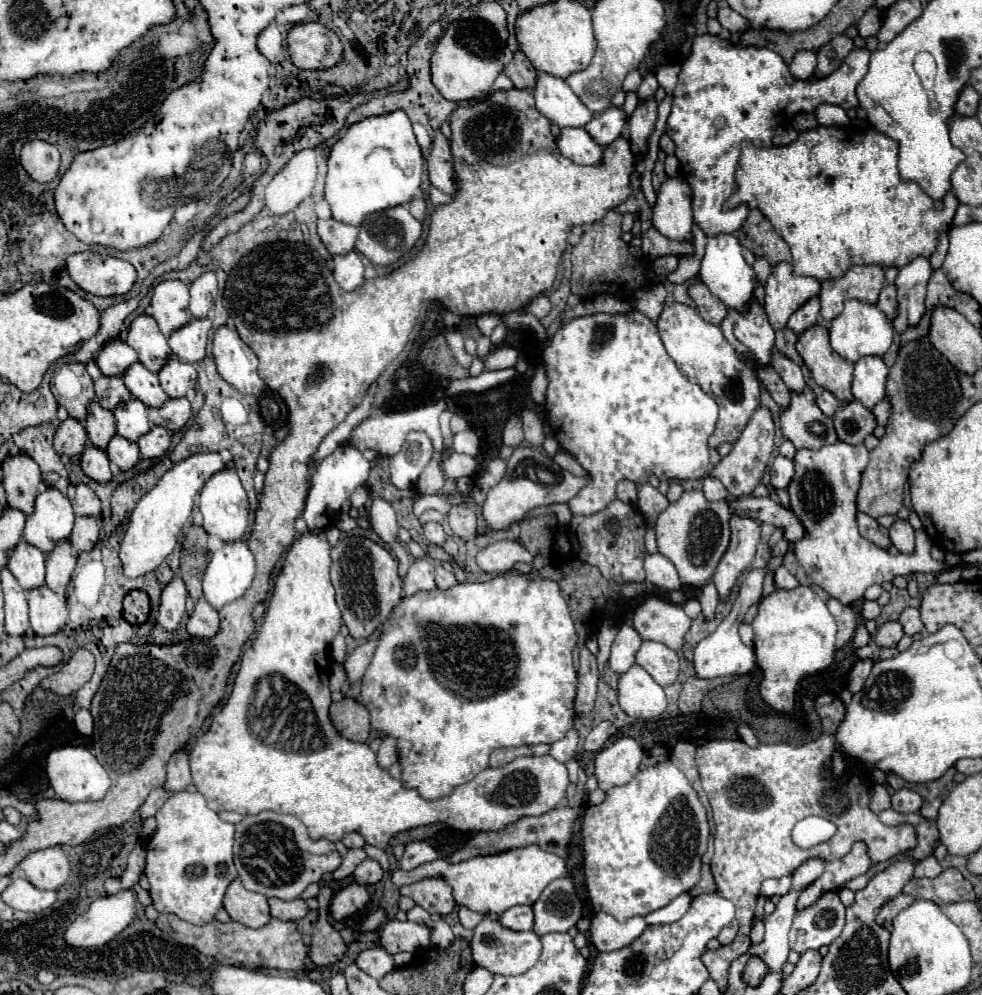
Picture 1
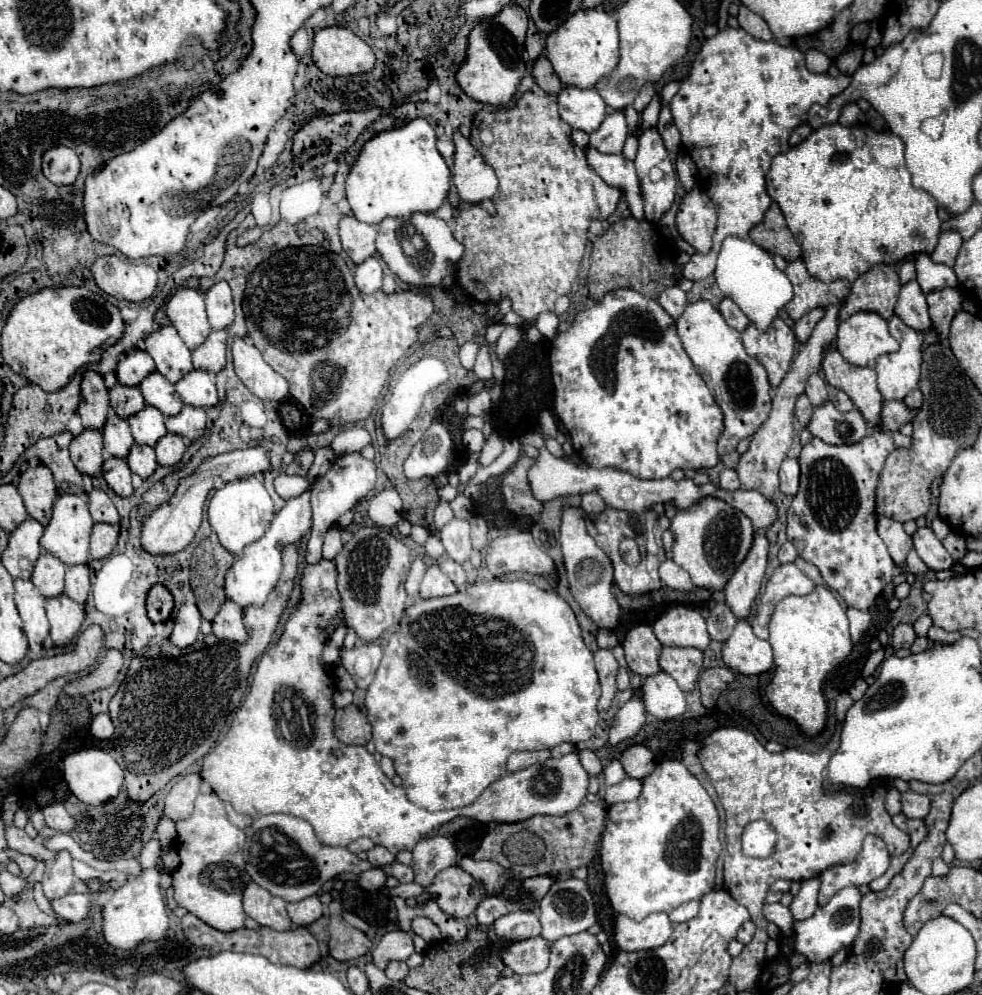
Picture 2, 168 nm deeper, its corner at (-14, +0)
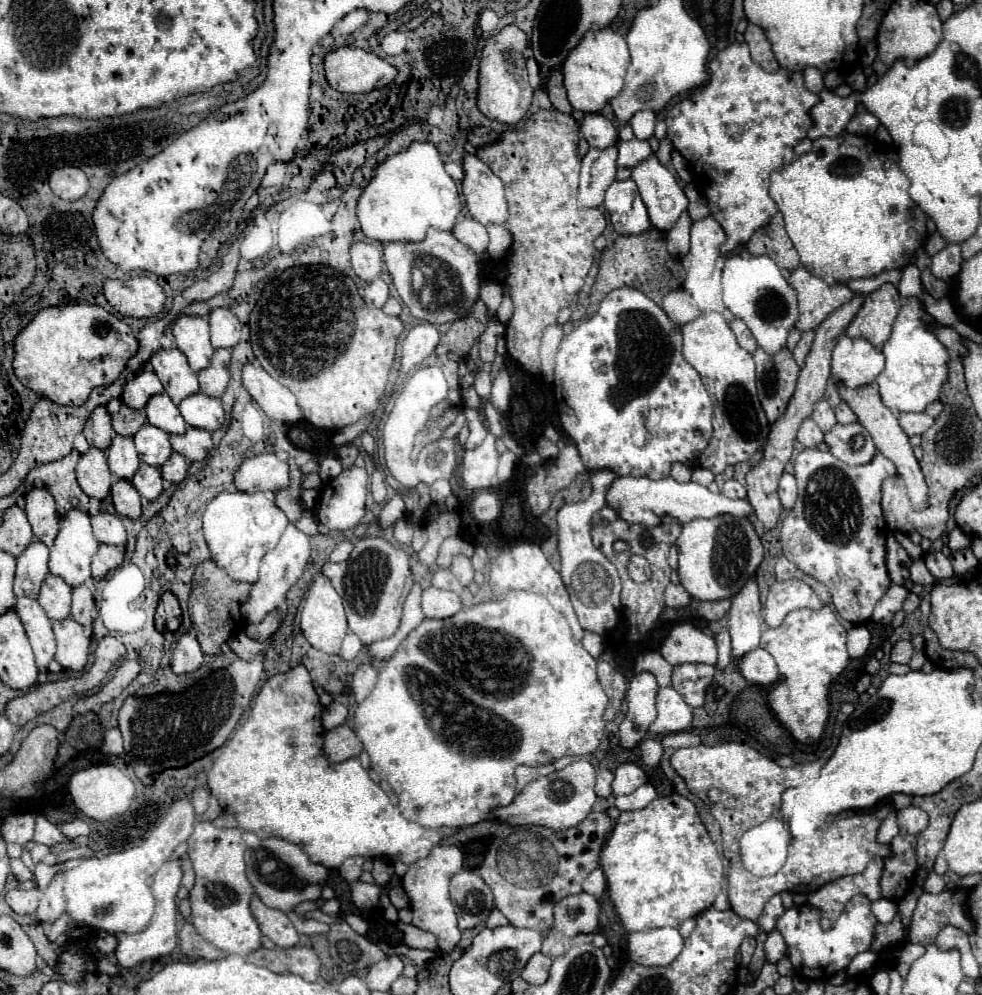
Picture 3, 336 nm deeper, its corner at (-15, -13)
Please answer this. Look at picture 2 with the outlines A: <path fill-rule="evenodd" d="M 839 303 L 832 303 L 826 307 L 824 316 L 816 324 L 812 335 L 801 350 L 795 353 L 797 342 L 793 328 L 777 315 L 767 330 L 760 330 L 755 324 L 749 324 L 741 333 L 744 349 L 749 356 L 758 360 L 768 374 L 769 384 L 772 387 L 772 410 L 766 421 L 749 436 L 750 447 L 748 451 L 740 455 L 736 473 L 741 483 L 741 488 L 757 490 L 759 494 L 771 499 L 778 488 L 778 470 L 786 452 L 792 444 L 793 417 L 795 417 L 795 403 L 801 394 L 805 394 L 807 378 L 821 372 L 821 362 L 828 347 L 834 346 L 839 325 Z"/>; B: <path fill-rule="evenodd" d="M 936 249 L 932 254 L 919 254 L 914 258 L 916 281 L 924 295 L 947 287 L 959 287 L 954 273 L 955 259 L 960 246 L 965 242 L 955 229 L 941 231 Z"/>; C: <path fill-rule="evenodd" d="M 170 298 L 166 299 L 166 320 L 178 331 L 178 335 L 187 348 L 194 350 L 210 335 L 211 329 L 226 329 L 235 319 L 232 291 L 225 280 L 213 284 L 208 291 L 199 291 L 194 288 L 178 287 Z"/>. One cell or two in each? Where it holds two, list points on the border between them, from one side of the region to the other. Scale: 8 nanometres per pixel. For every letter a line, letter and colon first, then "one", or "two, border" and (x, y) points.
A: two, border (796, 353), (792, 357), (792, 361), (779, 384), (772, 388)
B: two, border (929, 255), (934, 261), (952, 267)
C: two, border (202, 292), (204, 311), (211, 328)

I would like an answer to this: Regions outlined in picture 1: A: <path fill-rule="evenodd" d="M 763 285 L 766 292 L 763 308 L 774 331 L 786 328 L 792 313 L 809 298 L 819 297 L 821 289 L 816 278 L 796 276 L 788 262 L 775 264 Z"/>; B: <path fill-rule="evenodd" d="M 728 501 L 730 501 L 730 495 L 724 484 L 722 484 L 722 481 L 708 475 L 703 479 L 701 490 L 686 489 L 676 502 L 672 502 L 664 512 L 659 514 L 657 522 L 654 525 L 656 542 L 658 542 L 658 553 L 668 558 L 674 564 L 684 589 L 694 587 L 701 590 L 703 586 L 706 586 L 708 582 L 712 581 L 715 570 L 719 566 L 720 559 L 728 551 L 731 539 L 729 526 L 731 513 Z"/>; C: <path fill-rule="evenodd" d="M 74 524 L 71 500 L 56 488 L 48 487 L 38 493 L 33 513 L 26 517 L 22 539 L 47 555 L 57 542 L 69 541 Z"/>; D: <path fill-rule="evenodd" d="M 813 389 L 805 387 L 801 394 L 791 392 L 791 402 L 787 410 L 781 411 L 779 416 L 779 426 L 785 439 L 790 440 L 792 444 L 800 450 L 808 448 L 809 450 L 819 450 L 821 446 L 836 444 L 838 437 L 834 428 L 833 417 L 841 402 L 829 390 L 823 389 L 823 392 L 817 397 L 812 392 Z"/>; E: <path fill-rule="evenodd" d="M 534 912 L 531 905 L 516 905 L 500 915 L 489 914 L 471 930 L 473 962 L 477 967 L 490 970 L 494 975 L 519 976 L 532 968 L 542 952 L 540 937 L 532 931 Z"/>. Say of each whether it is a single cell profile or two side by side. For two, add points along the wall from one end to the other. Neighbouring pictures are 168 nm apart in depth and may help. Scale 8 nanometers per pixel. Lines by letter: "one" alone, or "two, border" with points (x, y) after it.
A: one
B: two, border (701, 490), (709, 501), (729, 499)
C: one
D: two, border (817, 397), (815, 399), (817, 407), (825, 415), (832, 417)
E: two, border (496, 916), (504, 926), (510, 929), (531, 931)

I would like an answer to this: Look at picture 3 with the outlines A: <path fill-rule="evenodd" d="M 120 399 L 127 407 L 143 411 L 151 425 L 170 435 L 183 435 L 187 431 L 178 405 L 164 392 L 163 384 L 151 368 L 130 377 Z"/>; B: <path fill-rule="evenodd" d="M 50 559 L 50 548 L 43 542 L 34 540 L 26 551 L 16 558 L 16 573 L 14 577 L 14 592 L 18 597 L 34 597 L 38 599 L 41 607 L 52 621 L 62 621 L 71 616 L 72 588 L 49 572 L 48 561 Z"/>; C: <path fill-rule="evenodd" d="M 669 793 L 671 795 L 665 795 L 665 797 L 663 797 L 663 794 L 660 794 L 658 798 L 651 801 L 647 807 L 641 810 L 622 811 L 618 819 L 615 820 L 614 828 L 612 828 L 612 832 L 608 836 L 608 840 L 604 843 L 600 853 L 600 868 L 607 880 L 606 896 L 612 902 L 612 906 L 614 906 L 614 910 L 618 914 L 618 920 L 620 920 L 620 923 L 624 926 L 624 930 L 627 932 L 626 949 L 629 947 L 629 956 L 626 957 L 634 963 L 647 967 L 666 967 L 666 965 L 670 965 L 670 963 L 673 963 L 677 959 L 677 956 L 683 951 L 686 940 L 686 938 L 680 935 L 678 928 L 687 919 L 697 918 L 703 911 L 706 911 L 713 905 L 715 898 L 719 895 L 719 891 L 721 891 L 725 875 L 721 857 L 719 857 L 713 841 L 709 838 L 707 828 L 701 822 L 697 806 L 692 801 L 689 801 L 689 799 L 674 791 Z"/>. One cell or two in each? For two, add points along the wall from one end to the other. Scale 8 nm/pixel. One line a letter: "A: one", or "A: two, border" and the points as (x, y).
A: two, border (164, 392), (155, 394), (146, 403), (143, 410)
B: two, border (50, 572), (42, 581), (36, 598)
C: two, border (677, 928), (663, 926), (627, 933)

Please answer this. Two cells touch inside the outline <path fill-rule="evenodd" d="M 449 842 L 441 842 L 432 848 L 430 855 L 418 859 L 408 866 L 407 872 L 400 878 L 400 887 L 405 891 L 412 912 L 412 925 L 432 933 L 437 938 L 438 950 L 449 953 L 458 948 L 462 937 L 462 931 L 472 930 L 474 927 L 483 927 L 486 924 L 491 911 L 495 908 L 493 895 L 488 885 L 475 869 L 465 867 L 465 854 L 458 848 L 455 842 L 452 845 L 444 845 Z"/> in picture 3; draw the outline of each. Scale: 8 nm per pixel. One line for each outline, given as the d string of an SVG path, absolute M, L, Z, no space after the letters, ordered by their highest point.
M441 842L432 848L430 855L418 859L408 866L407 872L400 878L400 887L405 891L412 912L412 925L432 933L437 938L438 950L442 953L449 953L458 948L458 943L462 937L462 931L458 927L458 914L456 914L456 904L450 898L450 881L454 875L465 867L465 854L458 848L455 842L452 845L444 845L449 842Z
M464 867L450 881L450 898L456 904L461 931L483 927L495 908L488 885L475 869Z

